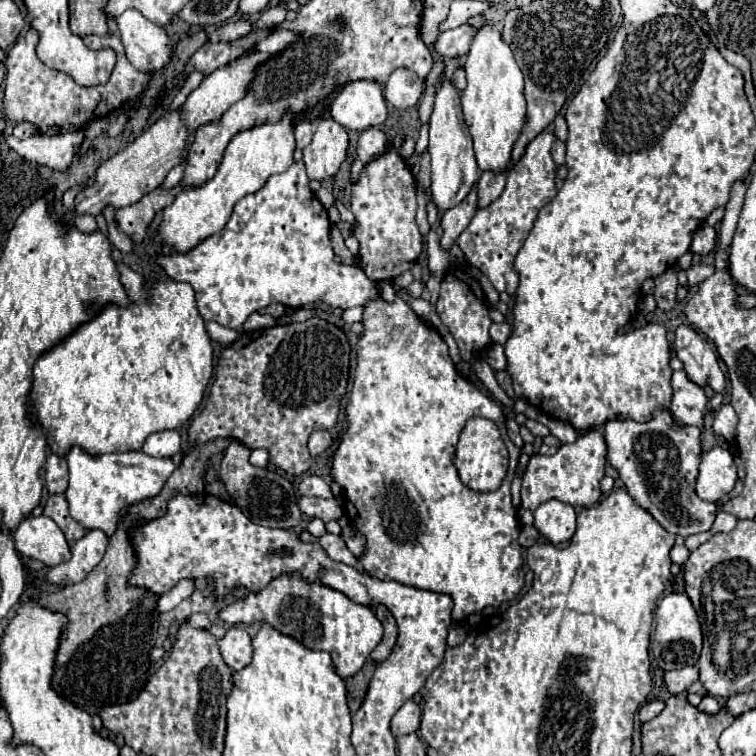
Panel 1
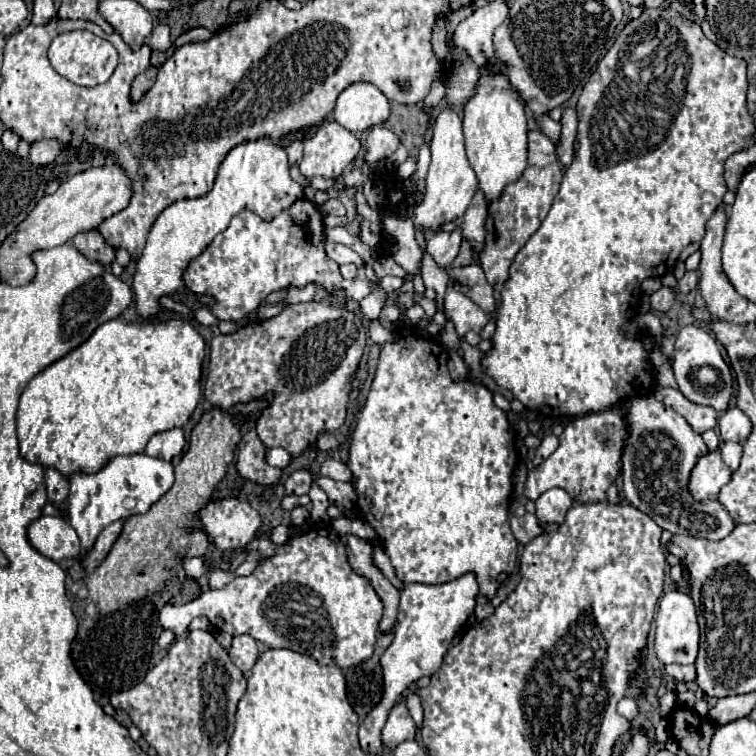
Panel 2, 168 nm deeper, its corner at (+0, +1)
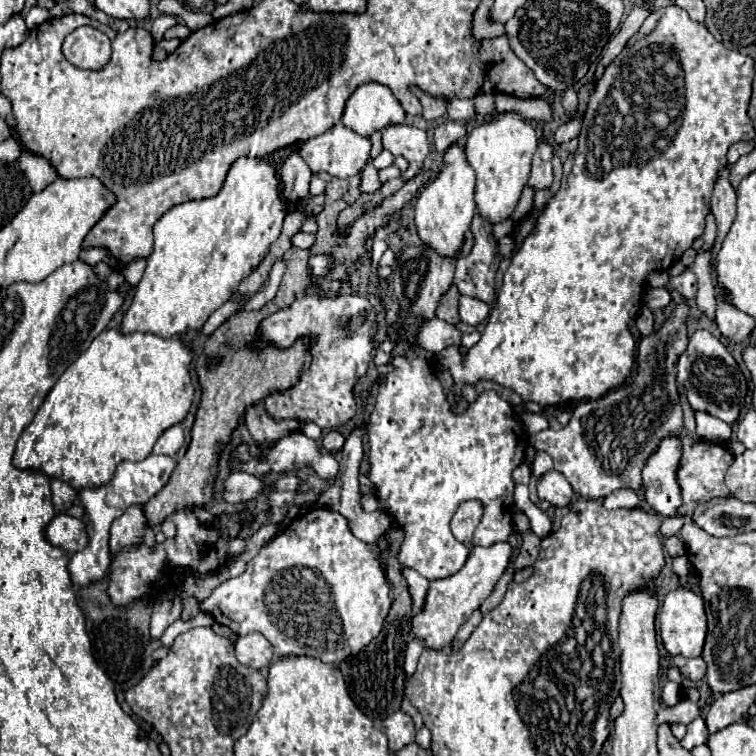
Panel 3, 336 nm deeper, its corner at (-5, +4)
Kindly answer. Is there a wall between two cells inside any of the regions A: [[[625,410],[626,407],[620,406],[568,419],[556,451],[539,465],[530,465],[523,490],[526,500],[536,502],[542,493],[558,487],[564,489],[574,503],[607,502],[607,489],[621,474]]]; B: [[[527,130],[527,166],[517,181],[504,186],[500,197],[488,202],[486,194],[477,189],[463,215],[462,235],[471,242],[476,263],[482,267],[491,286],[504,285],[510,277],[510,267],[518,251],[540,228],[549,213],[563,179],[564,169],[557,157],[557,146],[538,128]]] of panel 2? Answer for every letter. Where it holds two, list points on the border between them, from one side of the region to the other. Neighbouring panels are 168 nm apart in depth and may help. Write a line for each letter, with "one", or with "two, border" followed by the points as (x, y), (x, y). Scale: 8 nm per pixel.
A: one
B: two, border (489, 202), (483, 223), (483, 243), (474, 251)

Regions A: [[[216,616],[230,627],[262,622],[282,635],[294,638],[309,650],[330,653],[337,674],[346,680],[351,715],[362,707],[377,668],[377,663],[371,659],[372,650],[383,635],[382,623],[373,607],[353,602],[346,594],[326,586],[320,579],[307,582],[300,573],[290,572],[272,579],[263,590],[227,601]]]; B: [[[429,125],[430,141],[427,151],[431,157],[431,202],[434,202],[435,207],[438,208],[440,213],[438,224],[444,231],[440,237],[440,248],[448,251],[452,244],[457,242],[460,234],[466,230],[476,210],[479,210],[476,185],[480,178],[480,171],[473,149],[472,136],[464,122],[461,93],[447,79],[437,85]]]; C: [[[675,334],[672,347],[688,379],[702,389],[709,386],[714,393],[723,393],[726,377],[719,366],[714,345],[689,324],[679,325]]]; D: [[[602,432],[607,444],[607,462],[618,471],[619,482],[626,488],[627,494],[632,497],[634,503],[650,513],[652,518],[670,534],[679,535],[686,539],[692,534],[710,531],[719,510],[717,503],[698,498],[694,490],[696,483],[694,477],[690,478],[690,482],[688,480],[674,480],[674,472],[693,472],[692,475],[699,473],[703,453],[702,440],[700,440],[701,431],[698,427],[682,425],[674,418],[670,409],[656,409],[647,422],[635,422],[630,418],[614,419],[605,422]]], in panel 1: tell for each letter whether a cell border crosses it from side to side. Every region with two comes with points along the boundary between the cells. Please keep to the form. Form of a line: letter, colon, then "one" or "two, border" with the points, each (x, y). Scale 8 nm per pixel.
A: two, border (370, 659), (358, 671), (346, 680)
B: two, border (475, 185), (456, 205), (440, 214)
C: one
D: one

